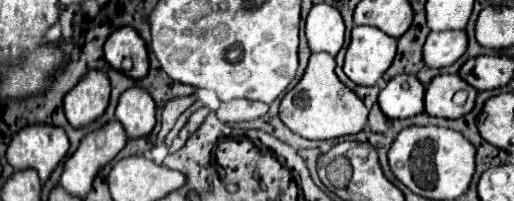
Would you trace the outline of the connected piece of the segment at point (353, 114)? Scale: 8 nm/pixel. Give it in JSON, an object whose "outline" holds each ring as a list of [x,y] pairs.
{"outline":[[[318,52],[318,54],[310,56],[308,68],[306,68],[306,74],[302,76],[302,80],[290,92],[286,92],[286,96],[282,98],[280,120],[294,134],[298,134],[302,138],[328,140],[328,138],[358,134],[368,120],[368,108],[336,76],[334,56],[330,56],[326,52]]]}

